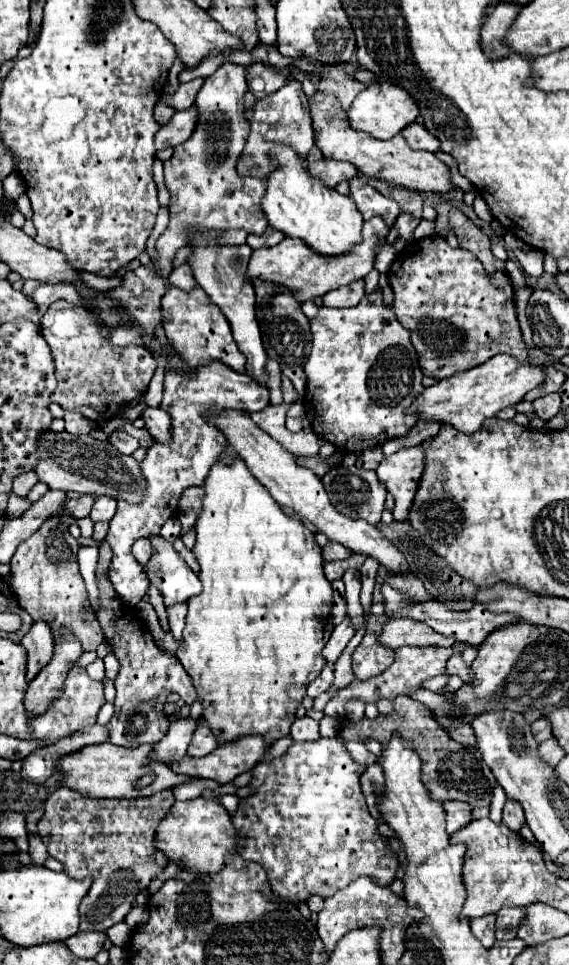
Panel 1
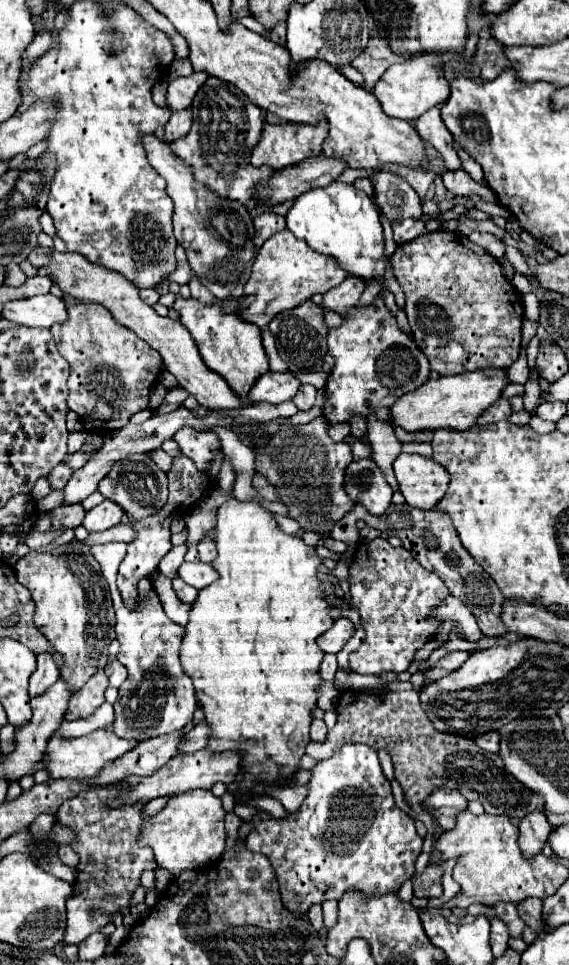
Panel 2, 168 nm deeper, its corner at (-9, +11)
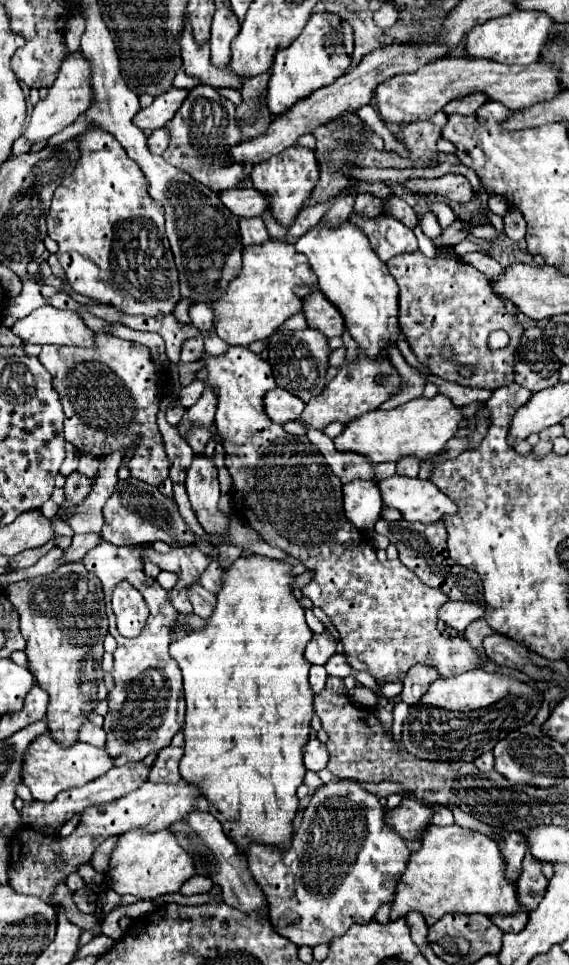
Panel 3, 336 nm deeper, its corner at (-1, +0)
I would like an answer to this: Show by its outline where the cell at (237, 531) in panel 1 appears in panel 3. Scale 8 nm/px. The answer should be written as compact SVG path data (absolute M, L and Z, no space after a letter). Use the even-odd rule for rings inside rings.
M242 555L238 557L230 567L222 571L220 577L220 591L218 591L218 603L214 607L214 613L206 619L206 625L202 629L192 629L182 639L174 641L170 645L170 657L176 659L178 667L182 669L184 677L184 697L186 697L186 723L184 723L184 757L180 761L180 775L188 779L190 783L196 783L200 791L204 791L204 797L210 801L210 813L216 815L216 819L222 823L224 831L232 841L236 843L238 851L246 853L248 845L252 841L264 843L264 845L276 845L286 849L290 845L290 833L292 833L292 819L298 809L298 797L296 789L304 781L304 763L302 763L302 747L308 741L310 735L310 719L314 715L314 693L308 685L308 671L310 663L304 659L304 649L308 641L312 639L312 631L306 625L304 609L300 607L298 599L292 593L292 583L296 575L292 573L292 567L278 559L268 559L264 555Z

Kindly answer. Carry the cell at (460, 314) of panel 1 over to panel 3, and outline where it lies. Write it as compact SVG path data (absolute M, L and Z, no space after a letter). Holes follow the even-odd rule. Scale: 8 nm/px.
M422 251L394 255L386 265L400 287L400 329L416 359L428 367L432 375L458 385L486 387L492 391L514 381L514 349L522 335L522 327L508 315L484 273L460 261L460 257L436 255L428 259ZM496 329L506 331L510 343L508 347L494 351L488 347L488 335ZM444 347L452 349L450 359L440 355ZM460 369L470 369L472 375L464 377Z

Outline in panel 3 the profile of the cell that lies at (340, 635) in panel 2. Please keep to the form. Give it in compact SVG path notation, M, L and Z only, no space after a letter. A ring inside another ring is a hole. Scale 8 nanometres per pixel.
M324 631L312 637L312 641L306 645L304 657L314 665L324 665L334 653L336 653L336 639L328 631Z

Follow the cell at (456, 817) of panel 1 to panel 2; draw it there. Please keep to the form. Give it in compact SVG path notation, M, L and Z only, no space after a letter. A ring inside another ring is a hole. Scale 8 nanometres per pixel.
M436 788L436 792L432 792L432 796L428 796L428 800L424 800L424 806L432 808L432 816L442 830L454 828L456 814L466 810L466 804L468 804L468 800L464 796L460 796L460 792L448 790L448 788Z

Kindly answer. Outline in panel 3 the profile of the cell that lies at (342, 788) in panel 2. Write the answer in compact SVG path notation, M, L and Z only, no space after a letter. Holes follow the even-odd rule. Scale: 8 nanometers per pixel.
M338 779L324 783L310 797L300 829L288 849L252 843L246 859L254 881L260 885L270 903L270 923L274 931L292 939L298 947L314 947L316 943L344 935L352 923L372 921L380 905L394 899L398 879L408 867L410 849L406 847L404 837L386 823L386 811L374 793L366 791L356 779Z

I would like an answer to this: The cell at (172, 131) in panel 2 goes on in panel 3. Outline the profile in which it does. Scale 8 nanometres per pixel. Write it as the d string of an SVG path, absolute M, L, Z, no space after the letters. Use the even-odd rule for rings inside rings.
M166 127L152 131L152 135L148 137L148 149L156 155L162 155L164 149L168 147L168 143L170 143L170 131Z

